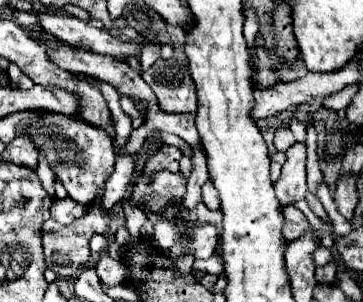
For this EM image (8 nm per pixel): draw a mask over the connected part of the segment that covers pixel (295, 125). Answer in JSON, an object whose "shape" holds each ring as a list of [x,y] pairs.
{"shape":[[[292,118],[289,122],[290,130],[292,131],[296,141],[306,143],[306,126],[299,120]]]}

